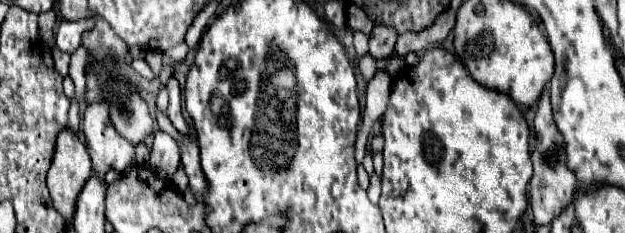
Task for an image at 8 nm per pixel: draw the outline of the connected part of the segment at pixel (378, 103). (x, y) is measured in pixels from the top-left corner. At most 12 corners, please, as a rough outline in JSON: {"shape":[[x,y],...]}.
{"shape":[[385,69],[367,85],[363,127],[355,143],[357,163],[365,157],[369,131],[387,109],[391,82]]}

